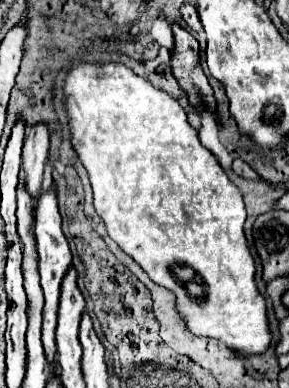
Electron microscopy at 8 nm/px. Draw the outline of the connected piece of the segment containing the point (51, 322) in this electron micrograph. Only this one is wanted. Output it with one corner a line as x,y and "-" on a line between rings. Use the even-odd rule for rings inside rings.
55,187
49,191
43,191
43,197
39,197
39,209
35,209
35,241
37,241
37,255
39,255
39,273
41,273
41,287
45,293
45,307
43,307
43,345
45,355
51,367
57,365
55,355
55,327
57,327
57,307
59,307
59,295
61,295
61,281
67,275
71,267
71,251
69,243
61,231
61,215
57,211
57,199
55,199

